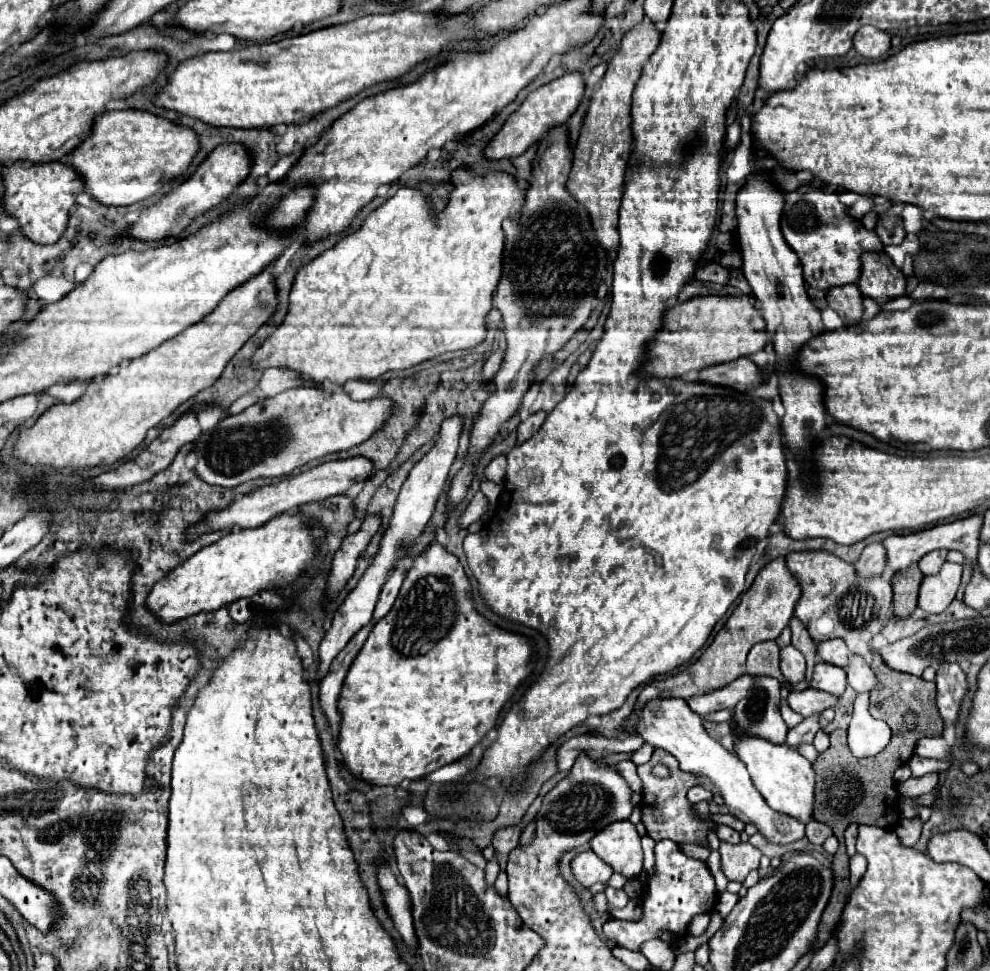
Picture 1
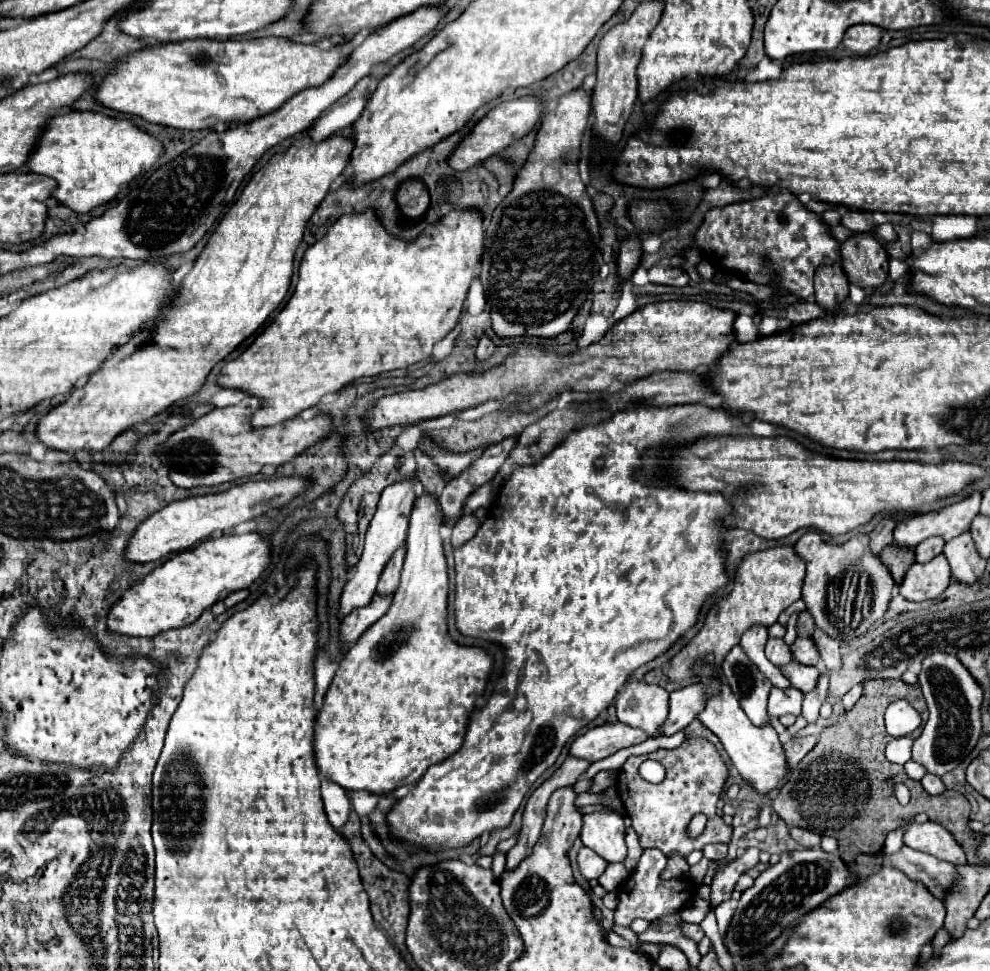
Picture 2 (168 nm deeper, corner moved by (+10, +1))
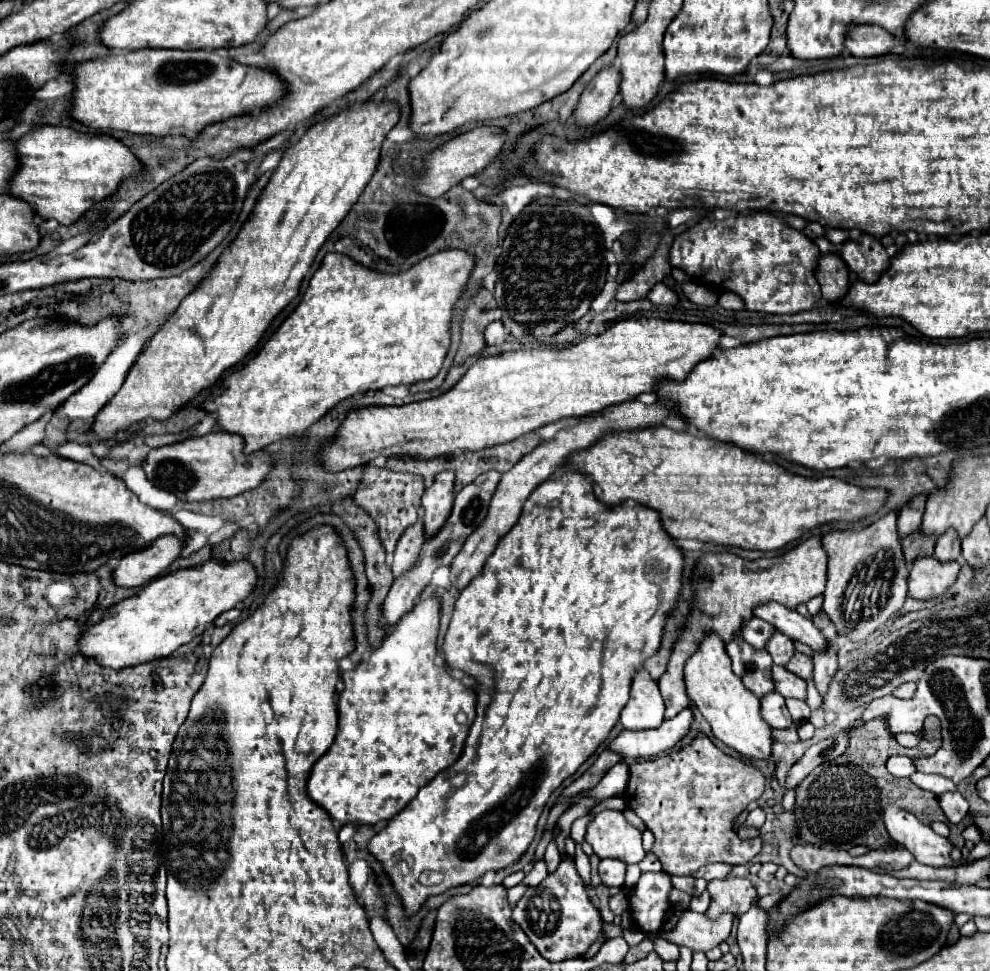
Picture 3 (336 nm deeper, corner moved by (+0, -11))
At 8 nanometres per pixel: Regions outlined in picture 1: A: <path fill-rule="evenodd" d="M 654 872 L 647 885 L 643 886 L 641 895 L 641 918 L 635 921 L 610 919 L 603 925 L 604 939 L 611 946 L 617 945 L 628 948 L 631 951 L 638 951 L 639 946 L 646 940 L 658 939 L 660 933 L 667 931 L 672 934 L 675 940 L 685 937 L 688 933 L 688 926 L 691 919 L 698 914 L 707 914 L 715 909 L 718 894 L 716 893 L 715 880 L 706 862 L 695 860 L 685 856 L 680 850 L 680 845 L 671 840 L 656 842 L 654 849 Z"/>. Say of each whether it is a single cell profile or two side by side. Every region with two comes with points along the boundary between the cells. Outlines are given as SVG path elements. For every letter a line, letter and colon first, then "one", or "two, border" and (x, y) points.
A: one

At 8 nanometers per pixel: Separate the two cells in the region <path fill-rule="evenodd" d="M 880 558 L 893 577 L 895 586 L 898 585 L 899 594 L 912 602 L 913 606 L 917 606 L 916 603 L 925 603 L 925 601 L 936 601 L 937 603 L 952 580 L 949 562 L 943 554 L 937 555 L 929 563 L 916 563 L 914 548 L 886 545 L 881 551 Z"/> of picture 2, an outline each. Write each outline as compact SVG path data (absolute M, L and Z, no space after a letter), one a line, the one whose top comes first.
M886 545L881 551L880 558L893 577L895 586L901 585L906 571L916 562L914 548L901 548L893 545Z
M940 554L929 563L914 562L906 571L901 585L898 585L899 594L912 602L913 606L925 601L937 603L951 580L949 562L943 554Z

